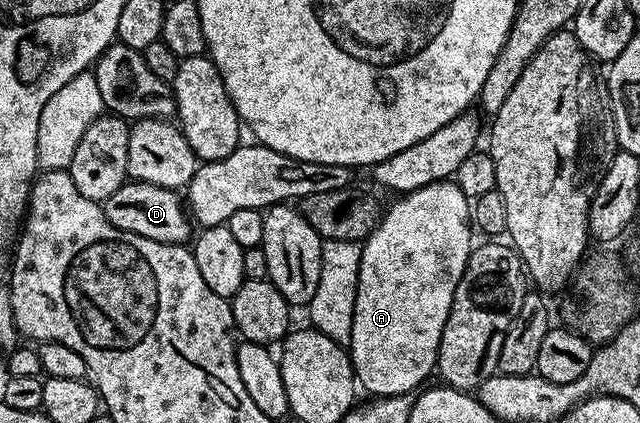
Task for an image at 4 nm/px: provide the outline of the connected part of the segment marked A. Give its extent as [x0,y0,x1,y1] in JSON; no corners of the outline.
[349,181,473,397]

